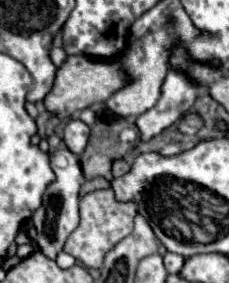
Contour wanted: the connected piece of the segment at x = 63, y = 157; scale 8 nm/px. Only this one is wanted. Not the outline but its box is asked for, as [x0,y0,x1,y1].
[32,149,84,259]

